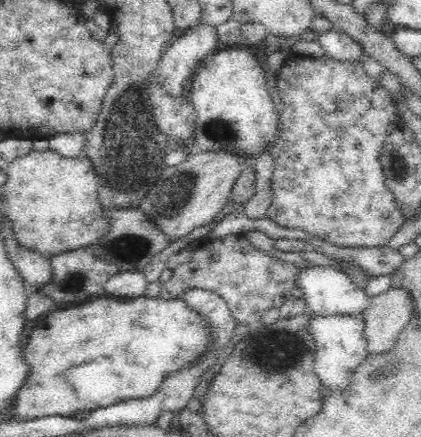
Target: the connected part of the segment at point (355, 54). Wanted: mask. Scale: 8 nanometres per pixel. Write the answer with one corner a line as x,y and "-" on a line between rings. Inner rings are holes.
330,30
325,33
314,32
313,35
315,41
324,49
324,53
334,59
360,61
362,58
362,46
344,32

